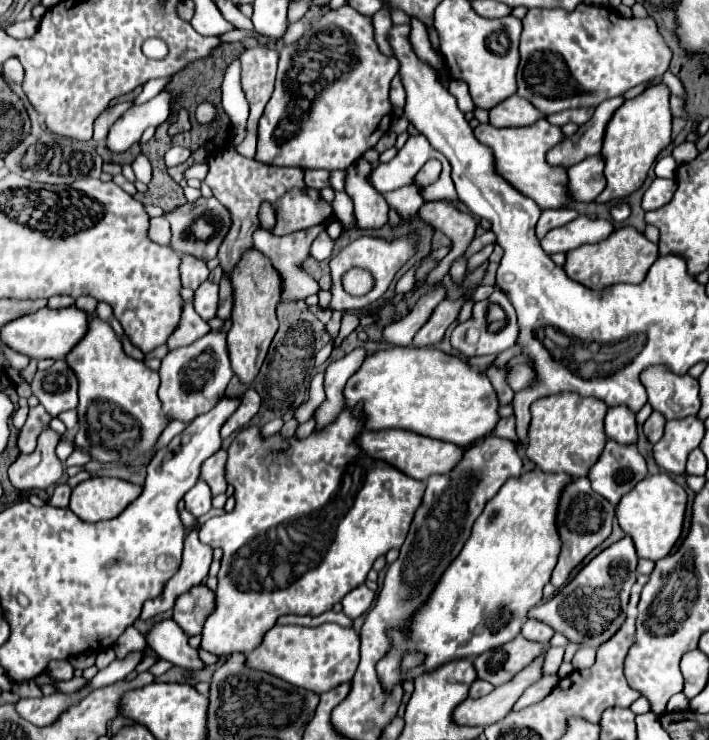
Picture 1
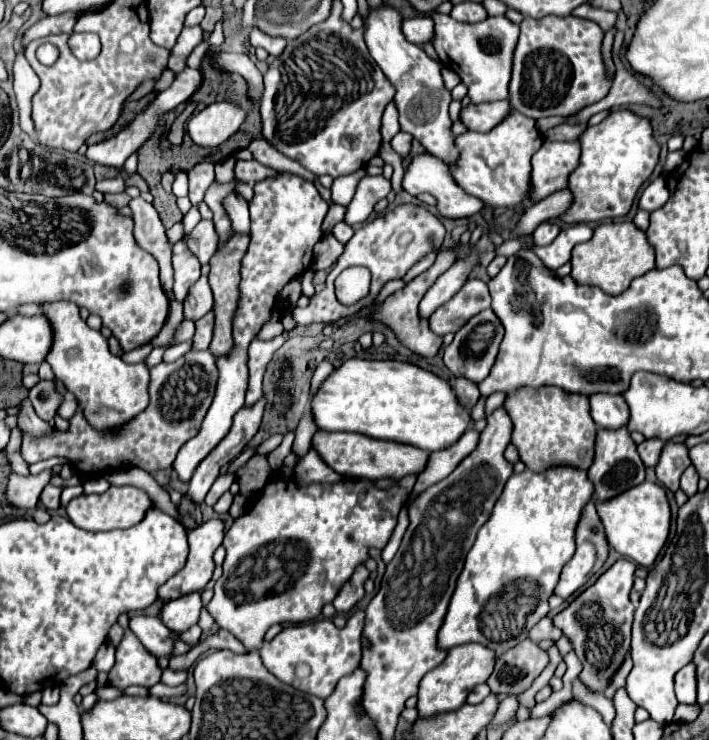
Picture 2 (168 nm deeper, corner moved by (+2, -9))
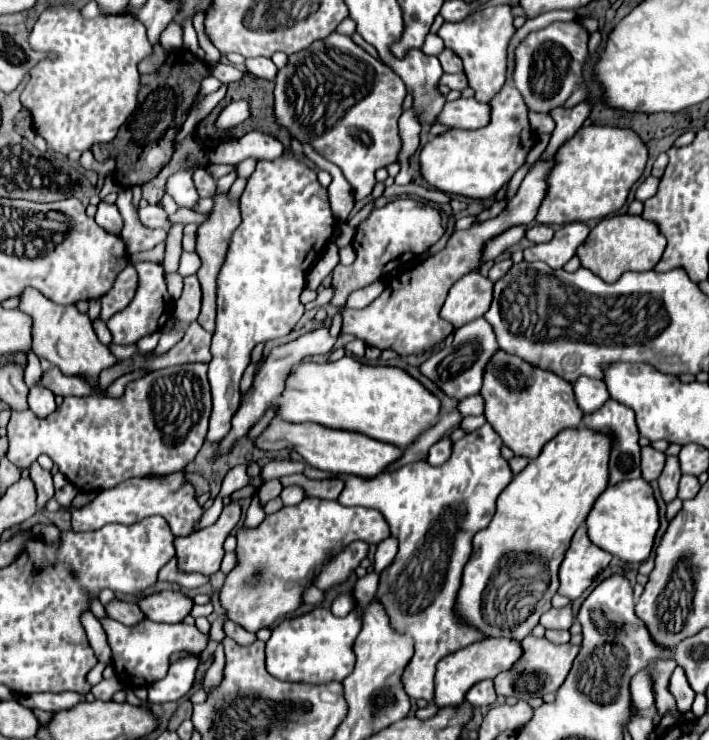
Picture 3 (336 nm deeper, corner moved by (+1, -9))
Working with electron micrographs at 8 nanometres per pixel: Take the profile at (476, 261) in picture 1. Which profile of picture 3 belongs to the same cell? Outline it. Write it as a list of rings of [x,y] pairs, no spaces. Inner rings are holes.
[[[570,223],[556,231],[554,239],[542,245],[532,245],[524,249],[526,261],[544,261],[552,269],[560,269],[570,257],[574,257],[576,249],[586,241],[590,227],[586,223]]]

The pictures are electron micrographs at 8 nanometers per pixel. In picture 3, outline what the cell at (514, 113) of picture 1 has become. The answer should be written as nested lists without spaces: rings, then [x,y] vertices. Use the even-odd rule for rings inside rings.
[[[464,97],[458,101],[448,101],[438,115],[438,121],[456,129],[480,129],[490,123],[490,105]]]

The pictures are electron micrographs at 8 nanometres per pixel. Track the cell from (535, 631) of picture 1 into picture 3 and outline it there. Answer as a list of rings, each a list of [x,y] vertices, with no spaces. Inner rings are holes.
[[[568,605],[562,609],[552,607],[548,613],[542,615],[540,625],[544,625],[544,629],[570,629],[572,621],[574,621],[574,615],[572,615],[572,609]]]

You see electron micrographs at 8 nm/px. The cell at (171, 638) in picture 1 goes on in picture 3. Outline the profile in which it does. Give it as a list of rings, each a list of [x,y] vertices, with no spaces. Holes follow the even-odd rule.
[[[112,601],[108,607],[106,607],[110,619],[116,619],[128,627],[134,627],[138,623],[142,623],[146,617],[142,615],[142,609],[136,605],[136,603],[126,603],[126,601]]]

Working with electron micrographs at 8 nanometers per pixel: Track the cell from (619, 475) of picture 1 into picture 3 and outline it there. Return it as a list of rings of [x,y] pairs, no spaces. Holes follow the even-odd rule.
[[[610,399],[610,403],[606,403],[606,407],[598,409],[592,415],[584,415],[582,425],[588,427],[590,431],[596,433],[604,433],[612,437],[612,451],[610,451],[610,477],[608,477],[608,485],[616,485],[620,481],[626,479],[638,479],[640,477],[640,445],[638,445],[638,429],[636,429],[636,421],[634,421],[634,413],[620,405],[618,401]]]

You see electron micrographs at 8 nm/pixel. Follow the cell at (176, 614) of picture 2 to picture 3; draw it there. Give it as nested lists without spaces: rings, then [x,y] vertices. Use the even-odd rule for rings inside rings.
[[[160,591],[144,597],[138,605],[150,621],[182,623],[184,617],[190,615],[194,601],[180,591]]]

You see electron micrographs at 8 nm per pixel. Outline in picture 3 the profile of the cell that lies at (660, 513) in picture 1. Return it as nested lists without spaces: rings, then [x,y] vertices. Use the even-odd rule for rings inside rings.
[[[644,479],[622,481],[612,487],[606,487],[606,491],[596,499],[586,519],[586,527],[588,527],[588,535],[592,543],[612,553],[614,557],[620,557],[626,563],[646,561],[650,557],[658,527],[660,527],[660,515],[658,515],[658,505],[654,499],[654,489]]]

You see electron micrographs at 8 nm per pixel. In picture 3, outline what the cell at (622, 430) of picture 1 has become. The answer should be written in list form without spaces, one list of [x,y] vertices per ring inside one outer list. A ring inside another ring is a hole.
[[[580,377],[574,383],[574,393],[578,399],[580,409],[590,415],[604,407],[610,401],[610,393],[606,391],[606,383],[600,379],[590,379],[590,377]]]

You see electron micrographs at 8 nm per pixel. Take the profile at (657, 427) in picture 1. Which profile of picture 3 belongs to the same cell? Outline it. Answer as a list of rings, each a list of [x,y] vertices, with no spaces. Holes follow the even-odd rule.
[[[652,445],[642,447],[642,477],[646,481],[658,479],[658,475],[664,469],[664,461],[666,461],[666,455],[662,451],[656,451]]]

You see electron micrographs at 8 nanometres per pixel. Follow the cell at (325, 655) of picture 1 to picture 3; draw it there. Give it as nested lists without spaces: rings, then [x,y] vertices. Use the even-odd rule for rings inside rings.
[[[368,573],[366,577],[358,579],[356,589],[354,589],[354,609],[338,619],[330,613],[330,609],[326,607],[316,607],[312,613],[306,613],[302,617],[296,619],[284,619],[282,623],[278,623],[272,629],[272,637],[266,641],[266,669],[270,675],[274,675],[276,679],[282,681],[290,681],[290,683],[308,683],[308,685],[324,685],[324,683],[332,683],[332,681],[342,681],[346,675],[350,675],[350,671],[354,669],[354,639],[360,633],[360,621],[362,621],[362,611],[366,609],[366,605],[370,605],[374,593],[378,587],[378,573]]]

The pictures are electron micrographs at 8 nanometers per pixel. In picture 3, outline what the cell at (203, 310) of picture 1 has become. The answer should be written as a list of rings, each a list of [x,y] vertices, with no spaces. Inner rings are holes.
[[[190,275],[184,279],[184,291],[182,297],[174,303],[174,315],[184,323],[192,323],[200,315],[200,305],[202,305],[202,289],[198,283],[196,275]]]

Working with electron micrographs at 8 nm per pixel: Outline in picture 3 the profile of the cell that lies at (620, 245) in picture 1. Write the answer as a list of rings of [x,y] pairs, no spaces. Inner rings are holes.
[[[618,215],[602,219],[588,235],[588,239],[578,247],[576,255],[580,257],[582,267],[590,269],[594,275],[606,283],[616,283],[626,271],[650,271],[660,261],[666,247],[664,235],[652,221],[646,221],[638,215]]]

